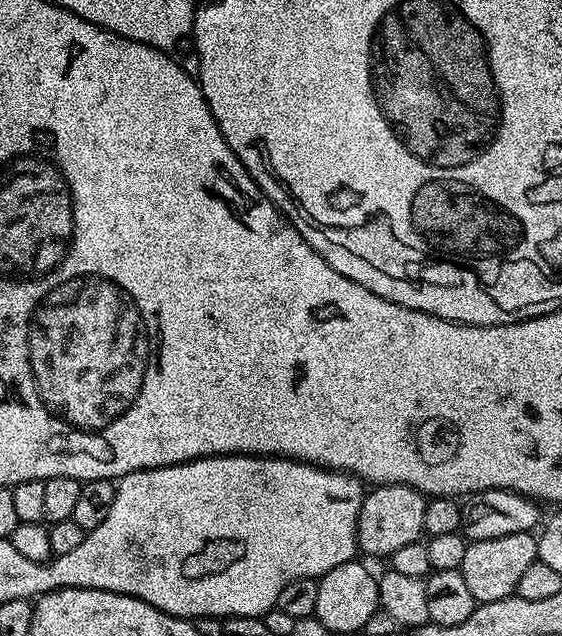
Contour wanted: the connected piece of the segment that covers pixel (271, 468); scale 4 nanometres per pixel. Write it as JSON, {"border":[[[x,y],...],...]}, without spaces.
{"border":[[[202,456],[200,460],[189,460],[186,464],[172,464],[171,466],[163,466],[162,468],[142,468],[139,472],[129,472],[116,481],[116,486],[117,493],[115,494],[115,502],[111,502],[111,511],[108,512],[107,518],[103,518],[103,522],[99,522],[99,526],[95,526],[95,530],[86,532],[83,542],[79,542],[76,550],[71,550],[68,554],[63,554],[62,556],[53,556],[48,562],[32,569],[34,593],[54,592],[57,588],[98,588],[99,590],[107,590],[108,592],[118,592],[124,596],[134,596],[151,606],[155,606],[160,612],[166,612],[172,616],[183,616],[186,618],[200,618],[203,616],[211,616],[214,618],[224,618],[227,616],[264,617],[266,612],[271,611],[272,608],[276,608],[279,590],[283,590],[283,586],[287,586],[287,582],[295,582],[303,576],[320,578],[335,566],[350,563],[356,557],[353,555],[358,555],[359,552],[357,546],[357,519],[359,518],[361,503],[365,501],[367,488],[362,481],[358,480],[356,476],[349,475],[348,472],[318,468],[315,464],[302,464],[300,460],[287,460],[283,456]]]}

